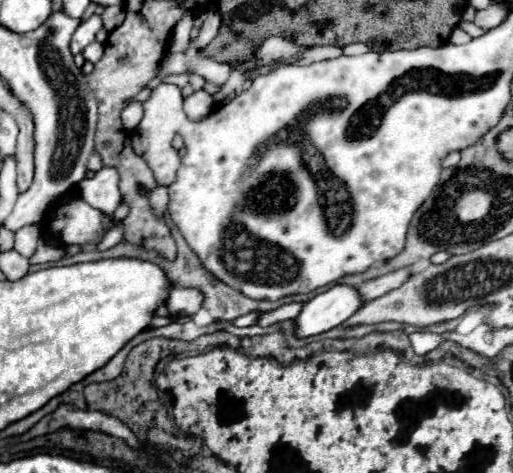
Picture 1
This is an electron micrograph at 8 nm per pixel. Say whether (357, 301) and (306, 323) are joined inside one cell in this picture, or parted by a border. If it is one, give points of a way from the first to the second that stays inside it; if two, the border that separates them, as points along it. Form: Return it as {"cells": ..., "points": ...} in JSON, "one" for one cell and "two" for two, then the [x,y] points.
{"cells":"one","points":[[331,311]]}

